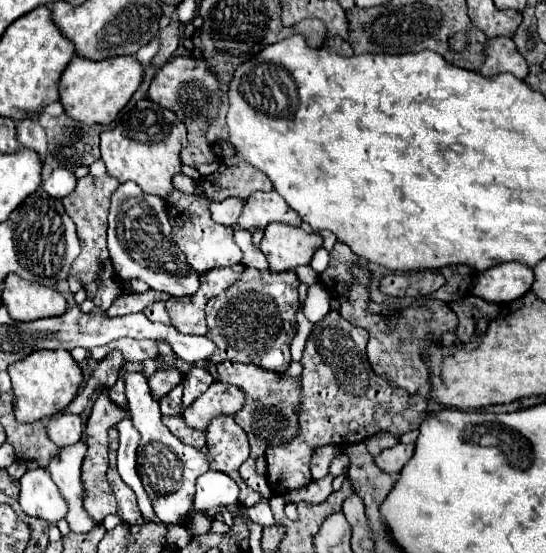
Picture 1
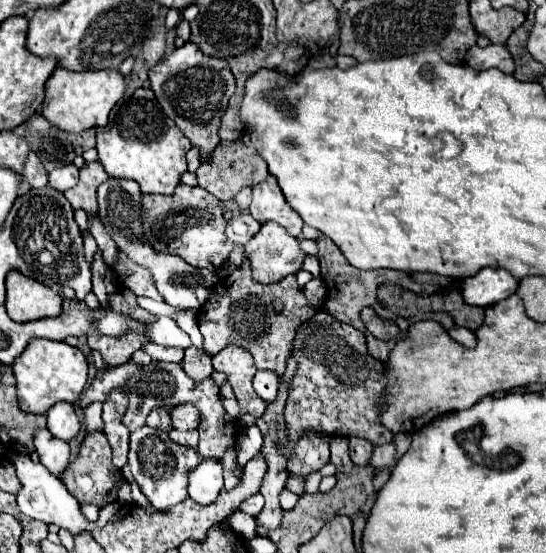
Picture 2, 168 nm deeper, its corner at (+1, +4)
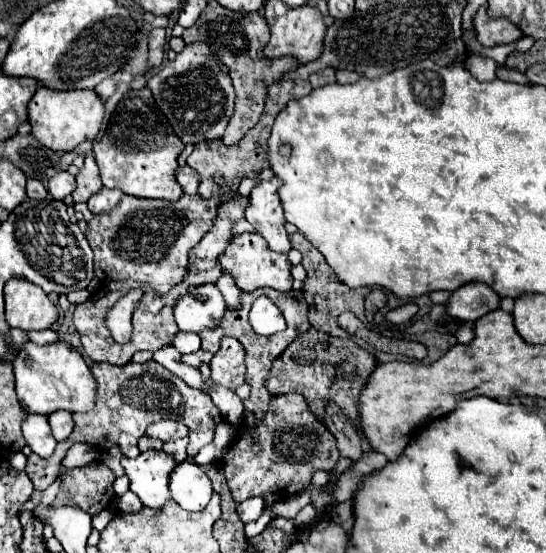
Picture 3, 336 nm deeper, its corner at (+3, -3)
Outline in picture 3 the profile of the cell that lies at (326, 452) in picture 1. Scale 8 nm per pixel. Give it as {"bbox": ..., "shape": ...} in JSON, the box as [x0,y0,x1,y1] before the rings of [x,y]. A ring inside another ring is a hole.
{"bbox":[220,393,340,505],"shape":[[[290,393],[270,401],[270,409],[256,431],[246,429],[244,433],[244,427],[240,425],[234,443],[220,463],[224,465],[224,475],[236,503],[260,495],[266,505],[272,505],[274,501],[306,489],[312,473],[316,469],[330,471],[338,457],[340,453],[332,433],[328,433],[328,429],[312,415],[300,393]]]}

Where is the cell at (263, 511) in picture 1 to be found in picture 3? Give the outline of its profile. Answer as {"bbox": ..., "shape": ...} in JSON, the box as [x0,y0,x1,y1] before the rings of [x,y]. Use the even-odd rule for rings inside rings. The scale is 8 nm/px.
{"bbox":[236,497,264,523],"shape":[[[252,497],[252,499],[246,499],[246,501],[238,503],[236,513],[238,513],[242,523],[250,523],[250,521],[256,521],[260,517],[262,509],[264,509],[264,499],[262,497]]]}

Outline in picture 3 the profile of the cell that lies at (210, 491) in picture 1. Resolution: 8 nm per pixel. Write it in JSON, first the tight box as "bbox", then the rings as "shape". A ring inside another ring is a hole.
{"bbox":[170,461,212,511],"shape":[[[192,461],[178,463],[176,469],[170,473],[170,493],[182,509],[200,511],[208,505],[212,495],[212,481],[202,467]]]}

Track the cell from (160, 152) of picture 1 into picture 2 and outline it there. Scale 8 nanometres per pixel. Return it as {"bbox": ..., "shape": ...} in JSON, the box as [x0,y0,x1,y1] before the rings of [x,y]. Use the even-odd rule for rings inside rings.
{"bbox":[96,88,190,194],"shape":[[[138,88],[114,114],[108,126],[96,130],[98,160],[112,178],[130,178],[140,184],[144,194],[174,194],[180,174],[186,172],[186,152],[190,140],[180,134],[178,126],[162,112],[150,88]],[[160,124],[170,124],[170,132],[160,132]],[[154,136],[154,140],[146,140]]]}

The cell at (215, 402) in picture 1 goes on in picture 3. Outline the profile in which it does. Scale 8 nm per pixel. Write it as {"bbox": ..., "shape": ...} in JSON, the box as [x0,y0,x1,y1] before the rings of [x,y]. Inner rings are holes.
{"bbox":[146,419,188,441],"shape":[[[164,419],[158,423],[152,423],[146,429],[146,435],[150,437],[158,437],[160,441],[174,441],[178,437],[186,437],[188,435],[188,427],[182,421],[172,421],[172,419]]]}

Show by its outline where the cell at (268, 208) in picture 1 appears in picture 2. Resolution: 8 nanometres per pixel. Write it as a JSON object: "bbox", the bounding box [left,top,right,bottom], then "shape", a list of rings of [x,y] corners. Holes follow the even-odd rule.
{"bbox":[250,176,302,238],"shape":[[[268,176],[264,182],[254,186],[254,198],[250,204],[250,214],[260,222],[276,222],[280,224],[290,236],[294,238],[302,238],[302,218],[298,216],[298,212],[294,212],[286,200],[284,194],[276,182],[274,176]]]}

